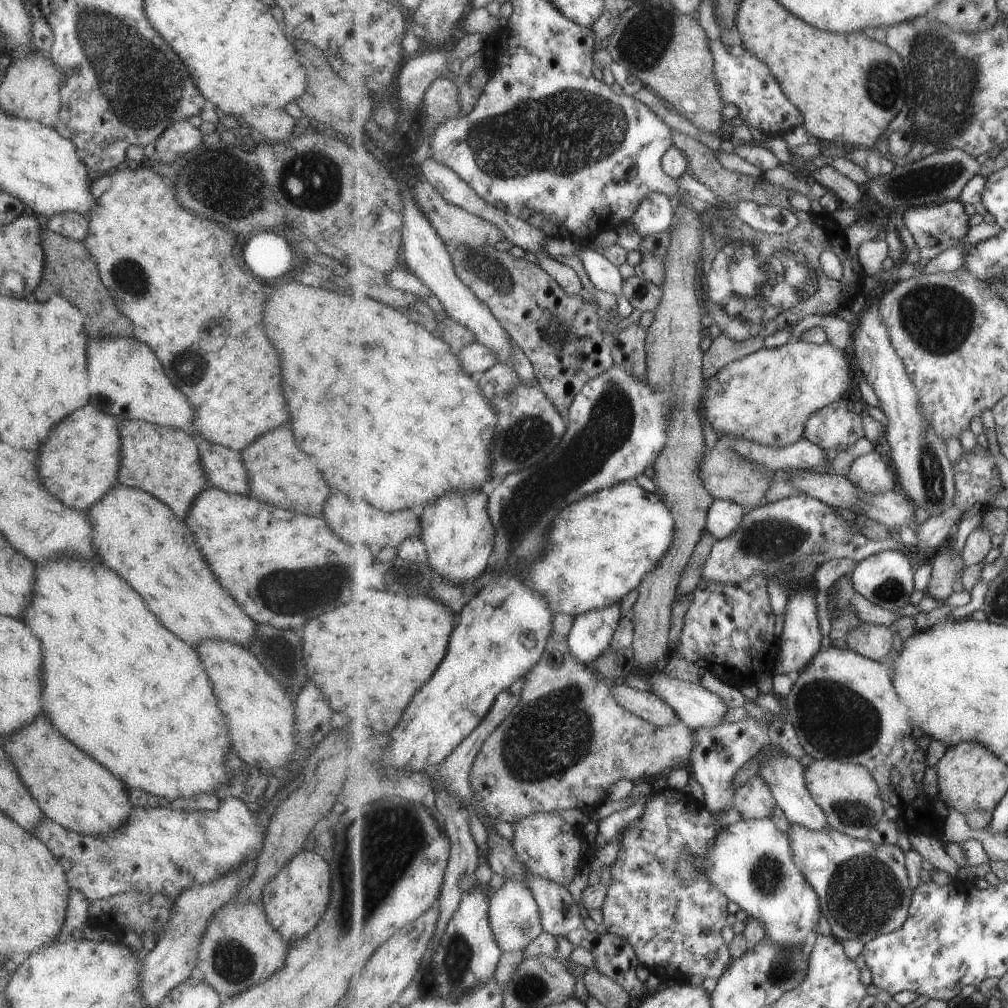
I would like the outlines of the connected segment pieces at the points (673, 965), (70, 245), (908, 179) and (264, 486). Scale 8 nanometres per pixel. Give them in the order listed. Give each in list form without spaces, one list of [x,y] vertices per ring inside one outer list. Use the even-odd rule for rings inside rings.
[[[667,788],[649,798],[645,814],[625,831],[619,859],[612,865],[613,883],[603,907],[604,924],[609,933],[628,940],[636,950],[641,965],[658,976],[665,985],[684,984],[696,975],[720,980],[736,960],[731,952],[731,944],[724,940],[722,934],[728,926],[728,904],[731,899],[711,882],[707,858],[719,832],[715,816],[704,801],[695,798],[689,790]],[[686,852],[697,857],[697,864],[701,868],[701,875],[689,885],[679,876],[679,861]],[[712,952],[718,955],[716,961],[711,961]]]
[[[42,228],[42,246],[46,254],[46,264],[42,280],[38,288],[34,290],[38,300],[46,300],[52,294],[60,294],[68,298],[70,303],[84,314],[84,324],[90,338],[100,338],[100,336],[132,338],[135,336],[133,323],[116,307],[114,298],[101,282],[95,259],[83,242],[67,239],[66,236],[51,232],[48,228]]]
[[[950,148],[950,150],[940,150],[919,162],[896,166],[890,174],[872,180],[872,184],[867,184],[865,188],[870,188],[872,196],[878,198],[882,204],[908,211],[913,207],[940,205],[960,199],[968,182],[974,176],[981,175],[982,168],[983,165],[966,150]]]
[[[284,424],[276,430],[262,434],[262,438],[254,440],[250,446],[240,451],[244,468],[248,472],[248,488],[250,494],[256,496],[260,502],[266,504],[284,504],[290,512],[304,512],[304,514],[320,514],[326,498],[330,496],[330,488],[324,482],[316,462],[306,456],[294,442],[292,430]],[[304,506],[304,508],[302,508]]]

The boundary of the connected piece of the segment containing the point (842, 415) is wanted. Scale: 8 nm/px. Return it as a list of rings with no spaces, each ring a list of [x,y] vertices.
[[[842,398],[826,409],[818,410],[809,419],[804,437],[826,451],[844,451],[862,441],[866,436],[866,426],[856,404]]]

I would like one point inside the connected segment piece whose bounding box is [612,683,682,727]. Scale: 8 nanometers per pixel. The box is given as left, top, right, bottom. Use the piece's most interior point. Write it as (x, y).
(648, 705)

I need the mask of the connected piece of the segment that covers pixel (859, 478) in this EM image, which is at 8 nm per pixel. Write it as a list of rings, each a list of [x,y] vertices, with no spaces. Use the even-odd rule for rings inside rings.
[[[873,451],[858,458],[848,472],[851,481],[867,493],[893,491],[896,488],[894,470],[888,466],[885,454],[884,451]]]

